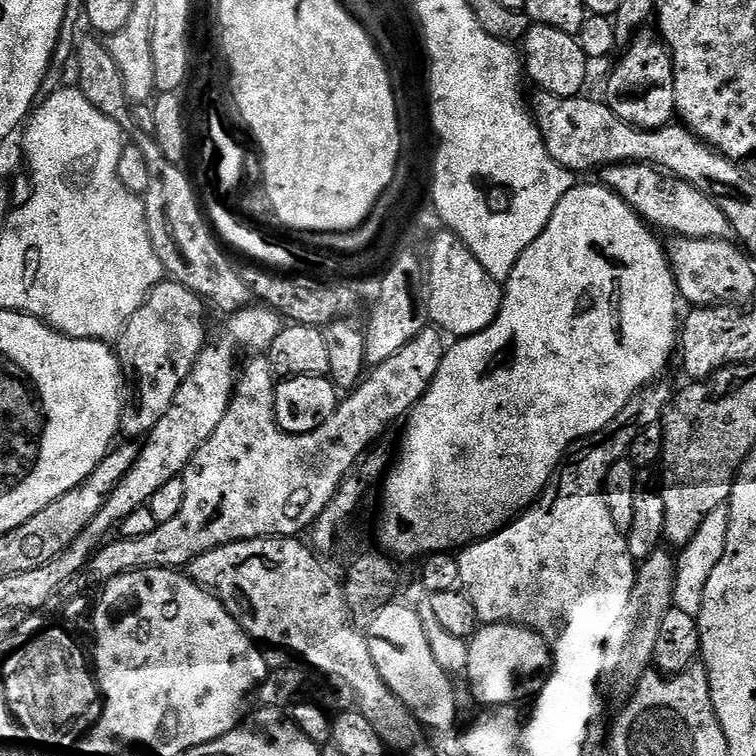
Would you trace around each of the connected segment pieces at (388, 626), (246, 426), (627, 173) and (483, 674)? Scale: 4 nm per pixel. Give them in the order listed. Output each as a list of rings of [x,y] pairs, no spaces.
[[[393,602],[378,610],[373,620],[367,621],[366,635],[370,646],[370,658],[382,674],[382,682],[394,690],[394,694],[414,714],[425,729],[448,732],[456,724],[456,692],[452,689],[453,677],[434,662],[434,653],[426,638],[424,623],[419,611],[408,604]]]
[[[423,328],[414,339],[406,342],[406,346],[402,346],[402,350],[398,350],[398,354],[394,354],[394,358],[386,358],[386,362],[375,365],[345,395],[348,397],[345,400],[343,397],[337,403],[330,418],[326,418],[326,422],[322,422],[318,430],[310,430],[310,434],[290,434],[276,425],[272,416],[274,377],[268,366],[267,355],[249,355],[239,369],[236,387],[232,390],[232,401],[228,404],[226,414],[222,414],[222,422],[218,422],[214,434],[210,434],[210,438],[202,442],[192,461],[184,467],[182,475],[186,498],[182,501],[182,510],[178,510],[178,514],[170,518],[170,522],[157,526],[154,534],[146,534],[146,538],[109,539],[93,553],[90,572],[100,582],[107,582],[124,572],[133,572],[139,568],[180,570],[191,564],[194,558],[227,544],[261,540],[264,536],[299,537],[307,533],[326,510],[326,506],[330,506],[341,484],[349,479],[351,472],[348,471],[355,466],[356,459],[358,464],[361,457],[375,445],[372,443],[395,420],[403,421],[424,397],[426,390],[432,385],[432,379],[438,374],[438,366],[442,366],[446,351],[444,341],[446,336],[439,328]]]
[[[607,164],[602,169],[602,175],[605,188],[618,194],[618,198],[627,202],[645,222],[661,233],[707,240],[726,240],[733,235],[726,214],[718,210],[710,197],[685,180],[678,180],[652,164]]]
[[[486,624],[468,641],[466,679],[484,706],[516,706],[535,697],[550,675],[552,654],[543,638],[518,624]]]

